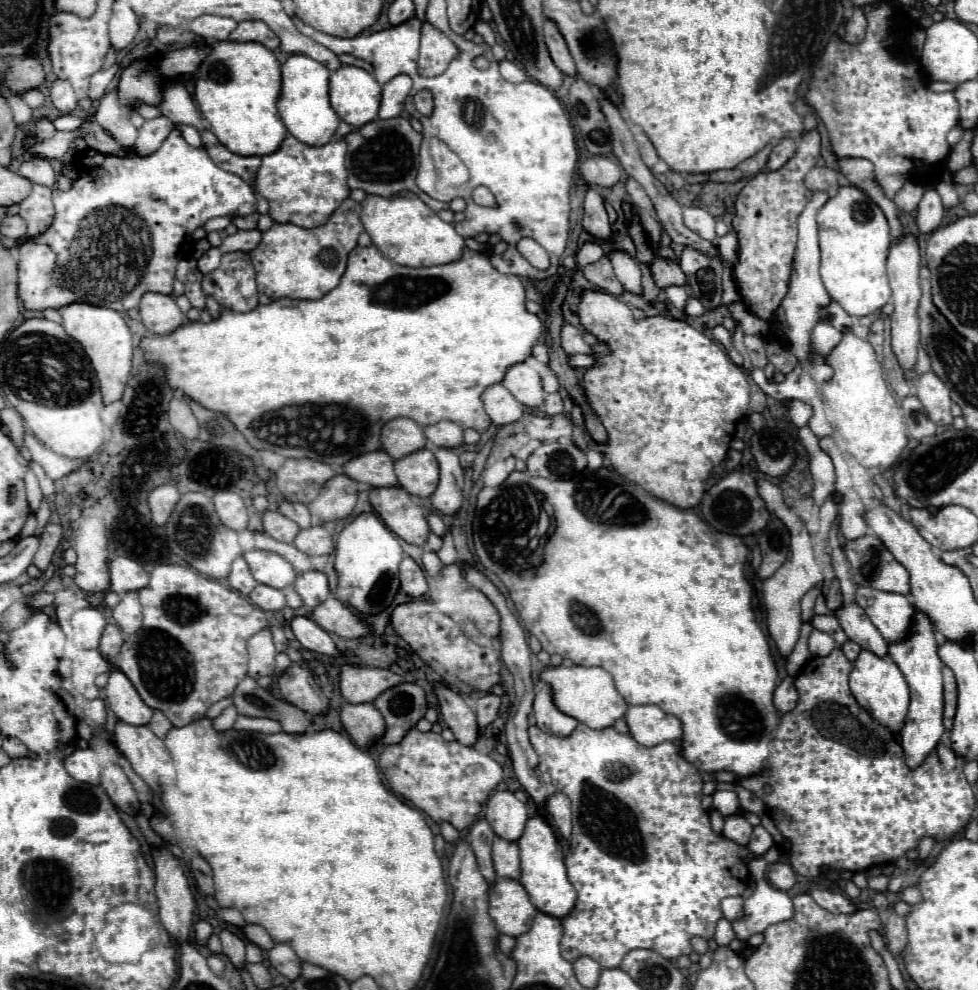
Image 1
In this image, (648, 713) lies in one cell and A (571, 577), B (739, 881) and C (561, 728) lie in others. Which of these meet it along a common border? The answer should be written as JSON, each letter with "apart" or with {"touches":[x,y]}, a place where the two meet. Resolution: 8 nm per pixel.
{"A":{"touches":[666,713]},"B":{"touches":[651,745]},"C":"apart"}

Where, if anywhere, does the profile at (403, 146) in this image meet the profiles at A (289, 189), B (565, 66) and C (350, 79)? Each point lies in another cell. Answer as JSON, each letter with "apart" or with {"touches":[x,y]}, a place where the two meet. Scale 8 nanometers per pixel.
{"A":{"touches":[345,165]},"B":"apart","C":{"touches":[366,123]}}

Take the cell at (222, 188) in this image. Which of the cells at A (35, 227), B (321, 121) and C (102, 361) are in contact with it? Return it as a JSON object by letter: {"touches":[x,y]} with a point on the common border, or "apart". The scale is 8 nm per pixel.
{"A":{"touches":[53,217]},"B":"apart","C":{"touches":[88,303]}}

